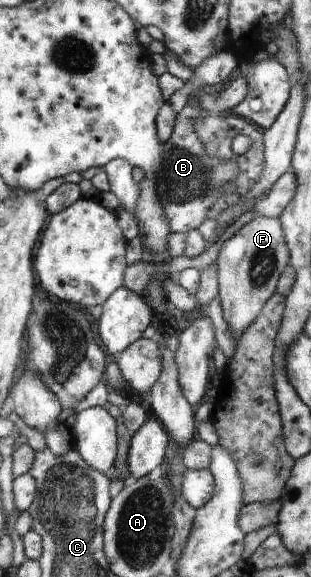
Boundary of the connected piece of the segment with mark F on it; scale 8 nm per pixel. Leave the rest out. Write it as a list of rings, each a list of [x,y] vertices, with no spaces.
[[[255,216],[224,241],[216,260],[218,295],[224,321],[234,339],[240,339],[258,319],[264,304],[277,292],[280,277],[288,265],[291,265],[291,254],[279,219]]]

